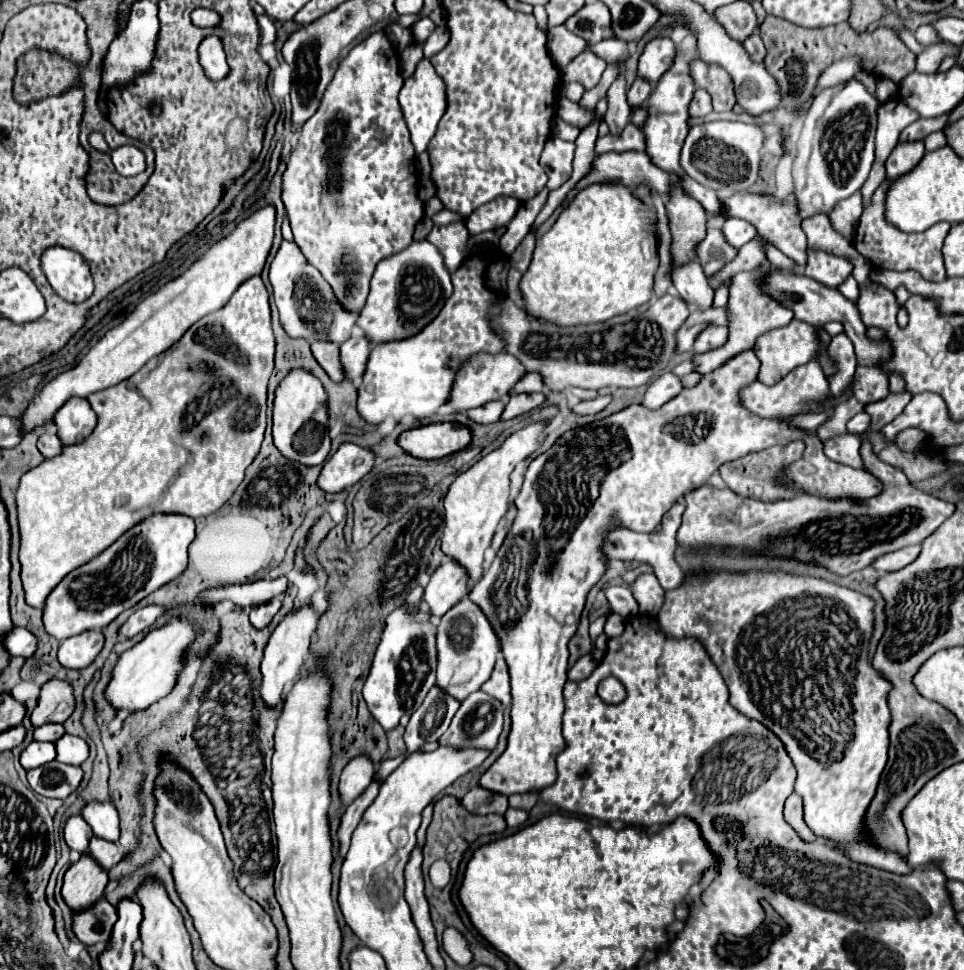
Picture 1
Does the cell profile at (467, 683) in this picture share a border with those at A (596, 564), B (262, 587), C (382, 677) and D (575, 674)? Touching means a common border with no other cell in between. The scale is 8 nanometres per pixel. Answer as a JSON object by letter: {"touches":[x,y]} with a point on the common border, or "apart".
{"A":{"touches":[490,623]},"B":"apart","C":{"touches":[437,651]},"D":"apart"}

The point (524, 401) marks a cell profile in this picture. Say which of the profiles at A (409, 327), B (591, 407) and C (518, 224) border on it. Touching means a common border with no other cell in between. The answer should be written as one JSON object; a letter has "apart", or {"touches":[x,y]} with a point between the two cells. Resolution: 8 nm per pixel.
{"A":"apart","B":"apart","C":"apart"}

